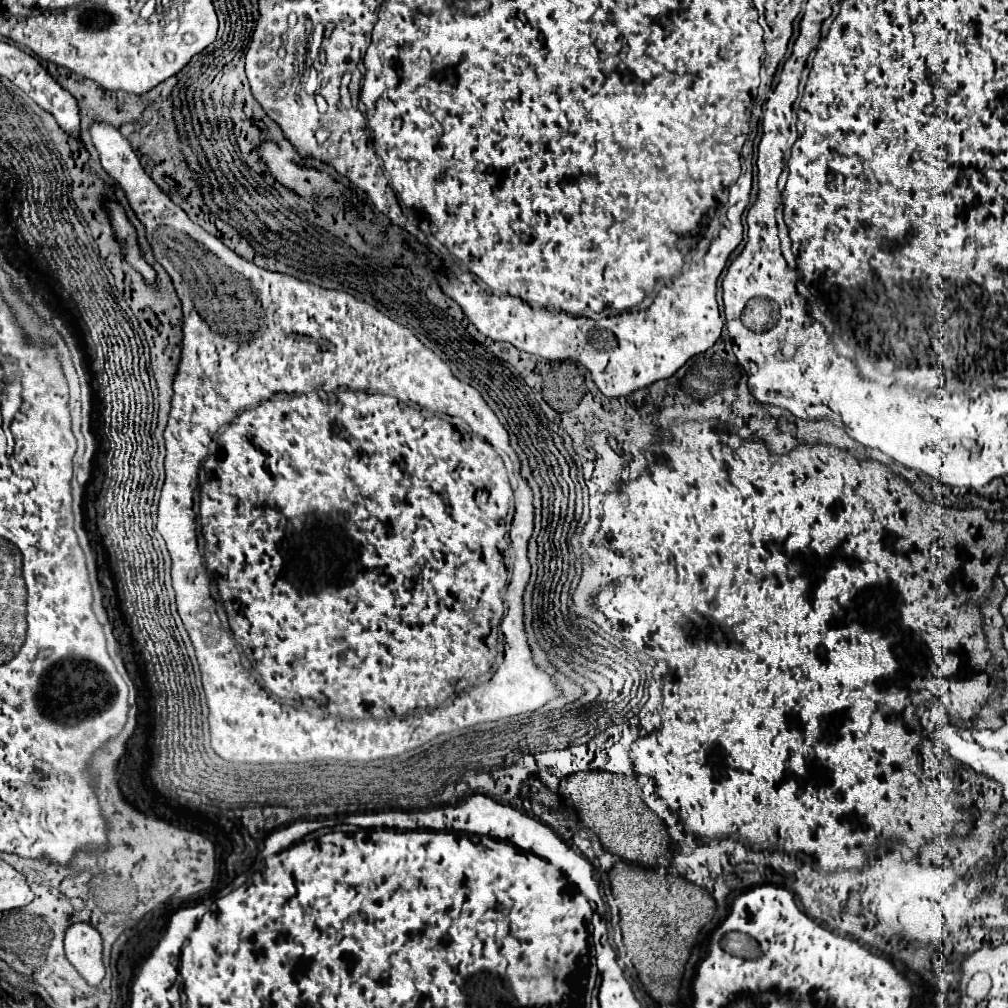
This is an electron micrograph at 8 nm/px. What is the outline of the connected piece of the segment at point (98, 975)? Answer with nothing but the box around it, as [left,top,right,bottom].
[66,923,104,985]

